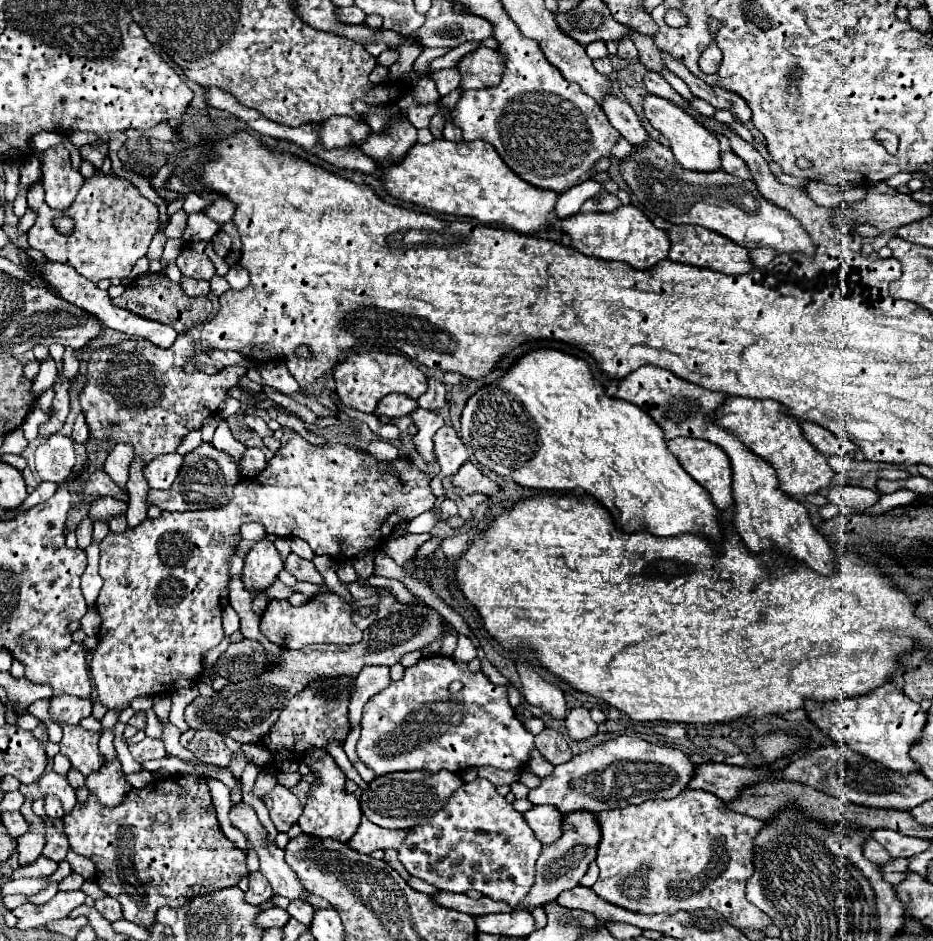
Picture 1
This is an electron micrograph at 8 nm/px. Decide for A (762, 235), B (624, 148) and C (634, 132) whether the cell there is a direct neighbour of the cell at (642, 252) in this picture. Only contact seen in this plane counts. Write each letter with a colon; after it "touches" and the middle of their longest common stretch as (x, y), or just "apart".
A: touches (642, 211)
B: apart
C: apart

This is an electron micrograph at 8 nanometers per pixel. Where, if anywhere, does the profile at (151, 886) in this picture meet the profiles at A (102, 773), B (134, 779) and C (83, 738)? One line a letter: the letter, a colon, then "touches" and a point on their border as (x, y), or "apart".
A: touches (105, 804)
B: touches (144, 785)
C: apart

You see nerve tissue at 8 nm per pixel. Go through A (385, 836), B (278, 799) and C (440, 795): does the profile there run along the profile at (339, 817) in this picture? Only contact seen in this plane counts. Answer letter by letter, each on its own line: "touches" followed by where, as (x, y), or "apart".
A: touches (355, 832)
B: touches (301, 814)
C: touches (359, 804)

